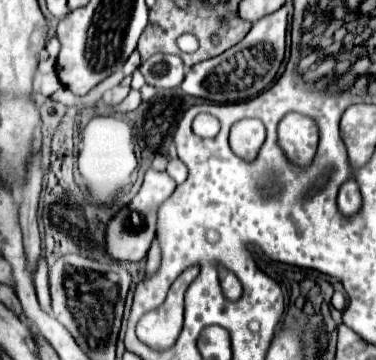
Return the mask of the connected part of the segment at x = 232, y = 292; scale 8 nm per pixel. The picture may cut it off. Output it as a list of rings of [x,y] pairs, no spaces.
[[[219,266],[219,280],[221,280],[223,294],[225,294],[229,300],[237,300],[237,298],[241,296],[241,282],[237,280],[237,276],[235,276],[231,270]]]

